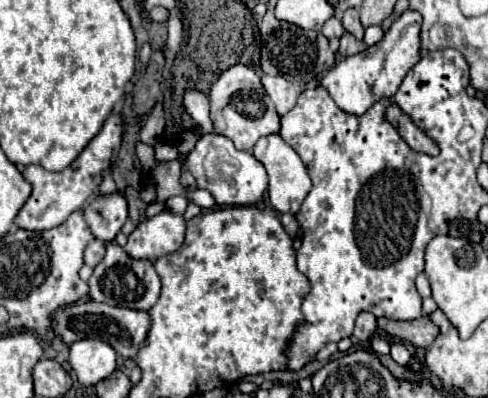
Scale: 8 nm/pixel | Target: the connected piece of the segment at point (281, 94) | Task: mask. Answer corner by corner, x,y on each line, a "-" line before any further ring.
262,76
262,86
268,92
268,96
272,98
280,116
284,116
286,112
290,112
294,108
294,102
298,98
298,90
286,78
282,78
282,76

